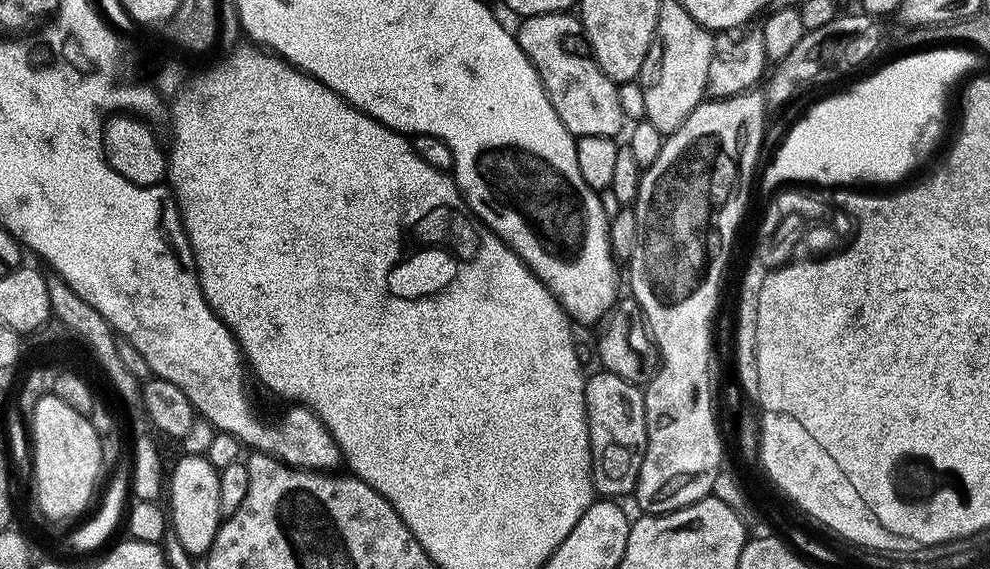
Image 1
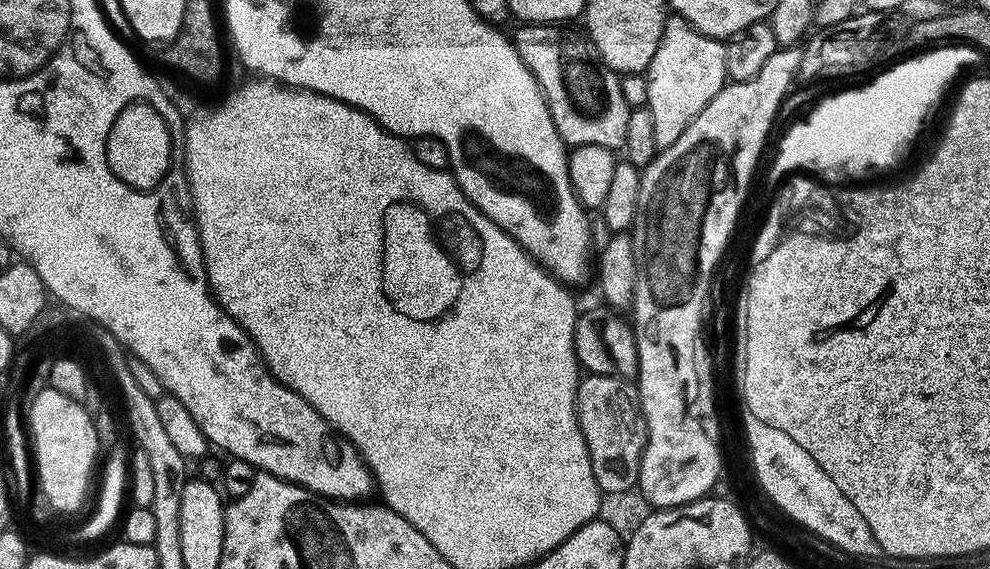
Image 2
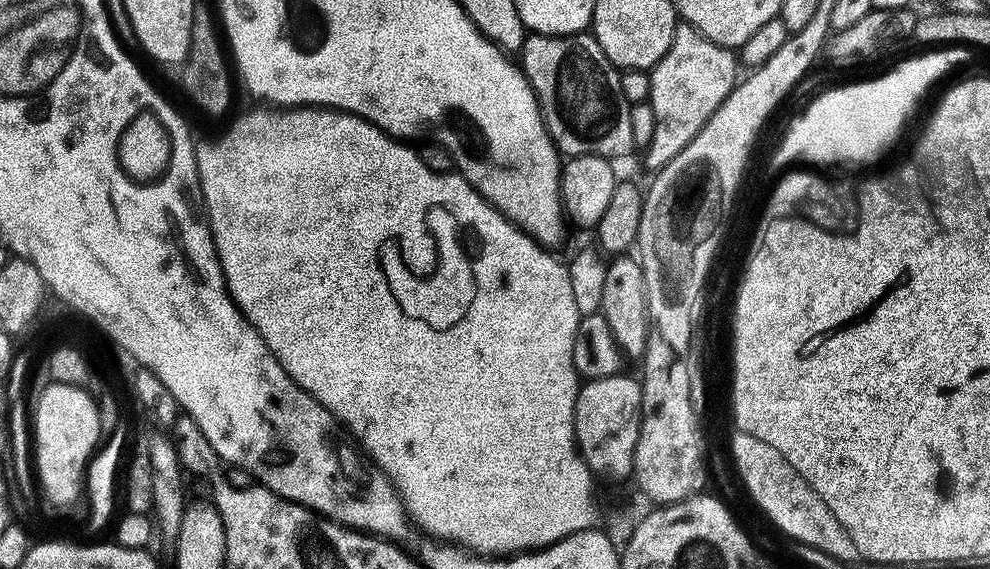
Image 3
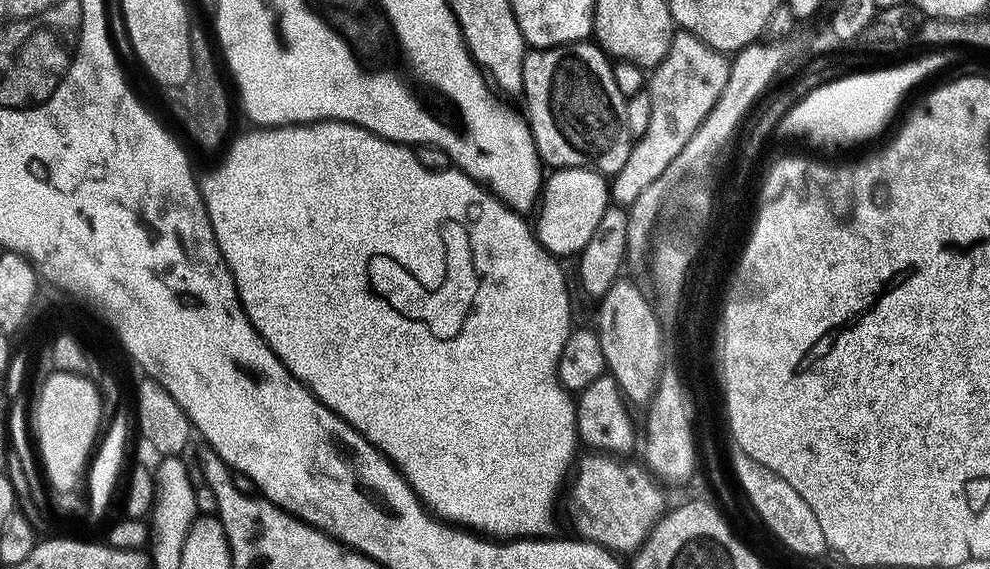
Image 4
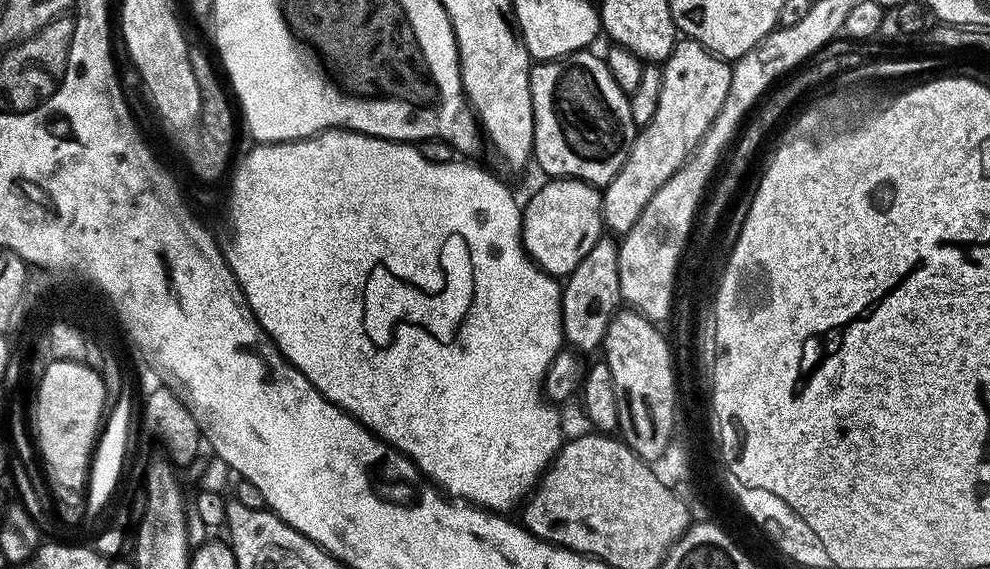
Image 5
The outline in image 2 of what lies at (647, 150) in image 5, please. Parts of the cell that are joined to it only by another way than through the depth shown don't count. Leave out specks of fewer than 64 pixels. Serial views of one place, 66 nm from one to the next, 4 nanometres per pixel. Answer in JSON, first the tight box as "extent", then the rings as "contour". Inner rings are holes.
{"extent":[646,14,728,149],"contour":[[[677,14],[669,15],[662,42],[658,46],[658,54],[654,54],[654,62],[646,73],[646,108],[654,118],[657,149],[672,148],[674,142],[678,142],[678,138],[686,134],[690,125],[716,101],[728,80],[727,53],[728,49],[722,46],[721,41],[704,36],[683,17]]]}

